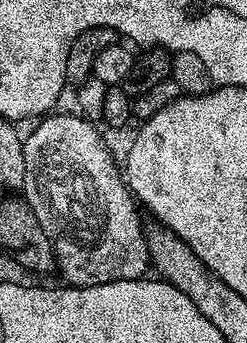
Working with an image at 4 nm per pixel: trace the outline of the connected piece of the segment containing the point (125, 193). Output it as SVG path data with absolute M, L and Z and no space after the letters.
M63 113L50 116L44 116L36 124L40 125L31 134L26 134L23 143L25 179L21 193L53 247L58 276L63 276L68 286L77 289L140 280L146 274L143 272L149 269L147 235L145 224L139 218L140 208L127 188L120 166L119 169L115 166L102 135L95 130L98 128L86 117L66 117Z

